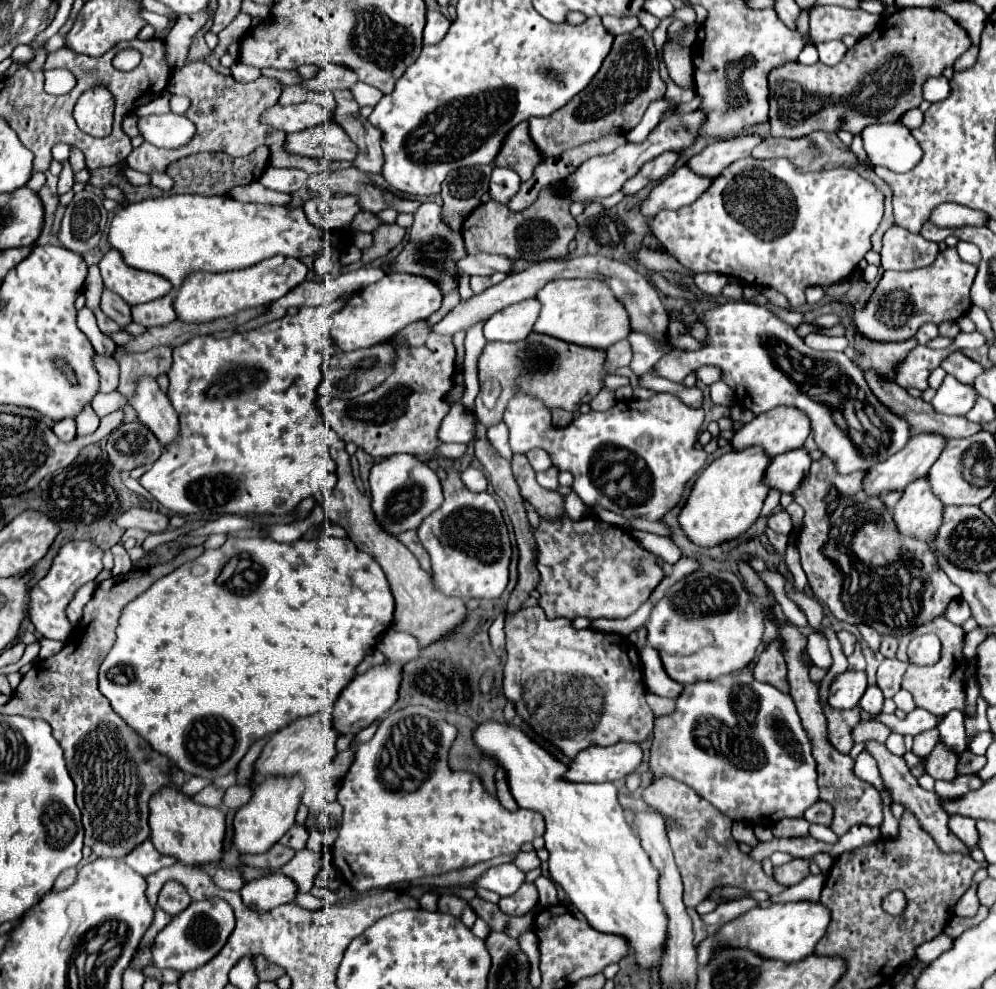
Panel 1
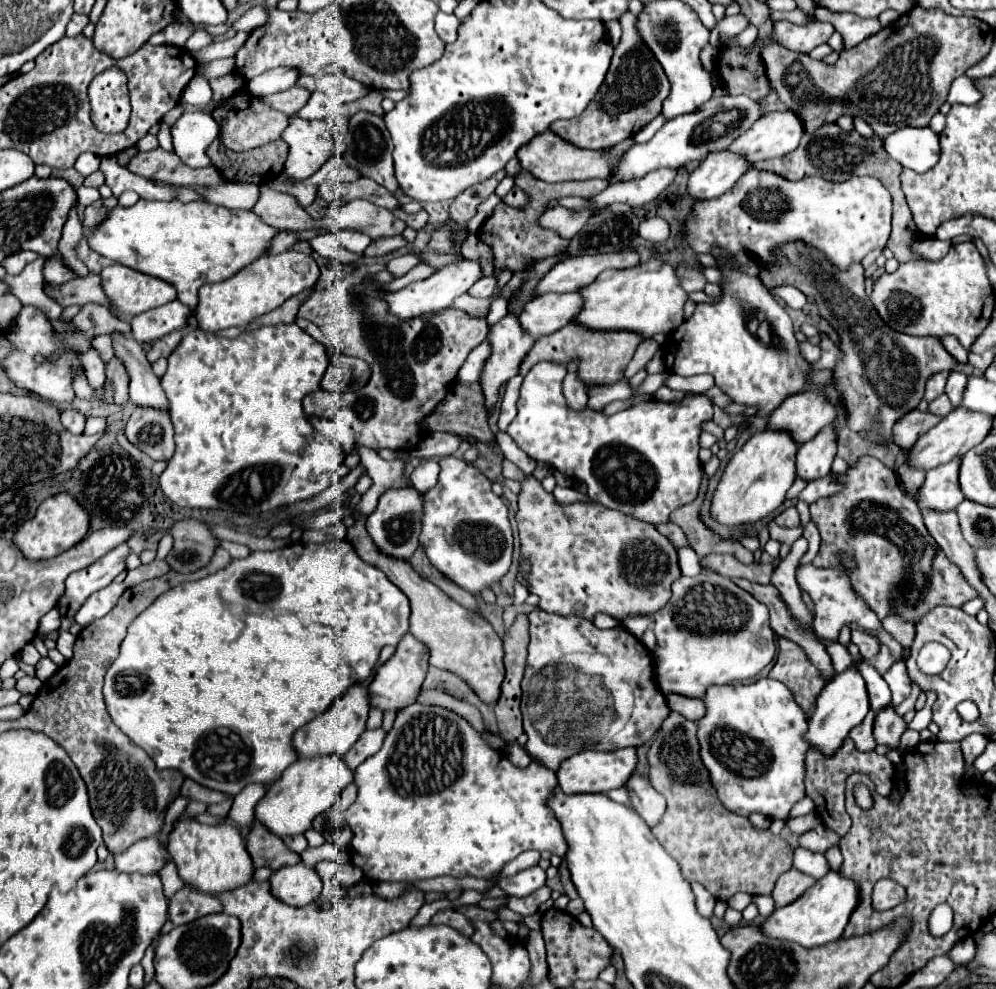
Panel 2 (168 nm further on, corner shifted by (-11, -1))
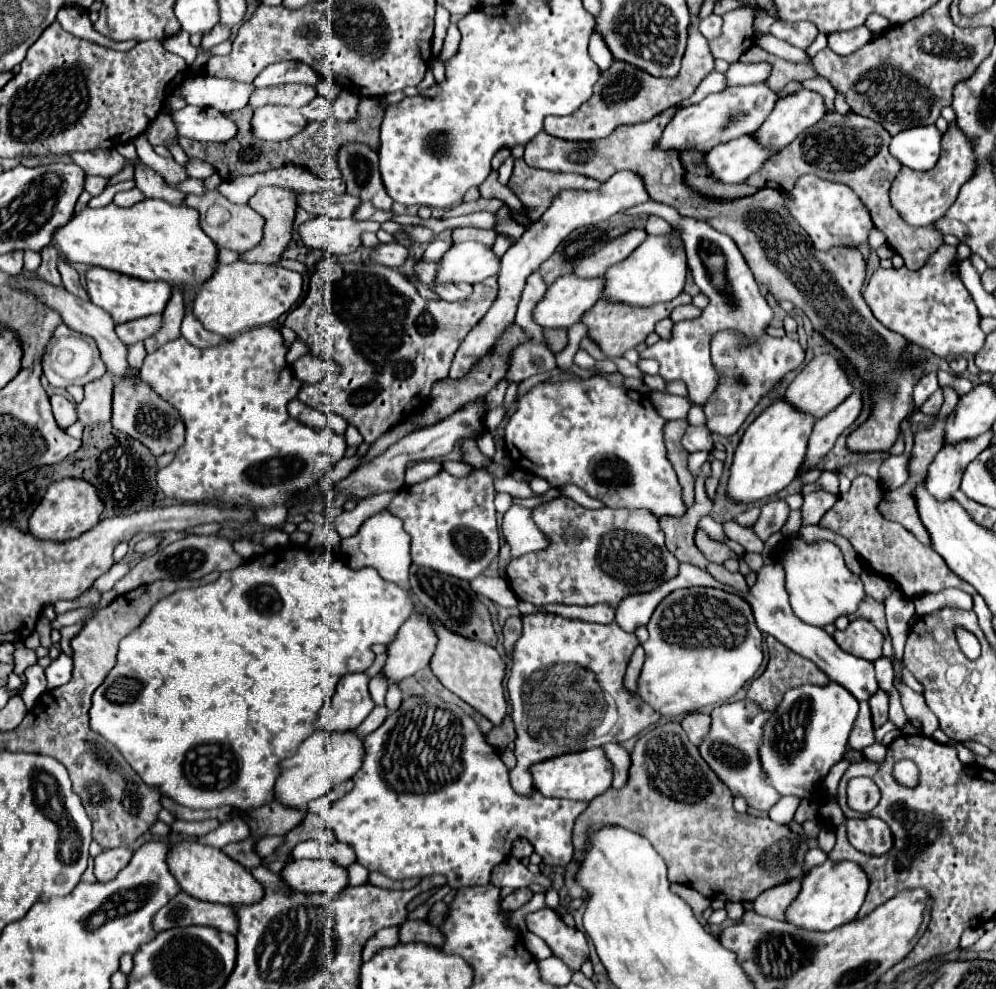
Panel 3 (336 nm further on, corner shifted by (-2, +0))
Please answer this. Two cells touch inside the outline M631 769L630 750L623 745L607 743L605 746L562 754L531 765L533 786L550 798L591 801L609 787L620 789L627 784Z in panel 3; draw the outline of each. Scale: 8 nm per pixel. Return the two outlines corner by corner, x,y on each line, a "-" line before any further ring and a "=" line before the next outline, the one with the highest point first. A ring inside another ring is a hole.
607,743
602,748
606,752
607,759
612,764
612,788
623,788
627,784
629,770
631,769
630,750
616,743
=
602,747
562,754
531,765
533,786
550,798
591,801
612,787
613,769

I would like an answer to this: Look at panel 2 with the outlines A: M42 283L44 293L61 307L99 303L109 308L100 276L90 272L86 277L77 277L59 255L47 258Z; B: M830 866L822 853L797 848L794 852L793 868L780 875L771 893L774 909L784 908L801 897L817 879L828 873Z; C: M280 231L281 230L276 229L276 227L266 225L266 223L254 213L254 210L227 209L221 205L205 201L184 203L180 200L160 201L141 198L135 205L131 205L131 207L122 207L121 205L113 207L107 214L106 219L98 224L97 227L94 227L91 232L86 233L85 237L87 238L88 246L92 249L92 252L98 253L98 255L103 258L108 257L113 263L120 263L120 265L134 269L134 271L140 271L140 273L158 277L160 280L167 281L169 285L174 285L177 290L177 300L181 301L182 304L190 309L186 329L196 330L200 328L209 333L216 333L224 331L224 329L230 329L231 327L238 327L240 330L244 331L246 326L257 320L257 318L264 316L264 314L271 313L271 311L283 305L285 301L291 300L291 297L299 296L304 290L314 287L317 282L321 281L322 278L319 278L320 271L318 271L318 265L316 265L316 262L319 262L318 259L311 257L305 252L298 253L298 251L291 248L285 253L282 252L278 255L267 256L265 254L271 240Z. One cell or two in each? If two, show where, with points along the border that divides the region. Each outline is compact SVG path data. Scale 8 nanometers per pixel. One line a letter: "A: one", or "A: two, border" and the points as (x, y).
A: two, border (76, 276), (60, 284), (43, 283)
B: two, border (793, 868), (797, 868), (816, 879)
C: two, border (264, 254), (228, 278), (206, 283), (198, 290), (195, 317), (199, 327)

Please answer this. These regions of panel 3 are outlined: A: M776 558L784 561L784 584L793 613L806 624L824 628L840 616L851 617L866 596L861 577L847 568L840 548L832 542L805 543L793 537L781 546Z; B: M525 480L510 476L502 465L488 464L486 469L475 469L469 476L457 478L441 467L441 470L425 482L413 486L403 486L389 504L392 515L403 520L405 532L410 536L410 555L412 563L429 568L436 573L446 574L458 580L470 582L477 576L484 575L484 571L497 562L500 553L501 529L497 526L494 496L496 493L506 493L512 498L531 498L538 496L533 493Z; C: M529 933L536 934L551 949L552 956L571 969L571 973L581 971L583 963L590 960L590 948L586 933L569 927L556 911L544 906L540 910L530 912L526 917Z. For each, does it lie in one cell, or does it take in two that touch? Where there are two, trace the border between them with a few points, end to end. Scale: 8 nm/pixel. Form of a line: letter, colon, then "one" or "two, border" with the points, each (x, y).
A: one
B: two, border (507, 472), (504, 476), (497, 477), (493, 481), (492, 485), (496, 492)
C: one

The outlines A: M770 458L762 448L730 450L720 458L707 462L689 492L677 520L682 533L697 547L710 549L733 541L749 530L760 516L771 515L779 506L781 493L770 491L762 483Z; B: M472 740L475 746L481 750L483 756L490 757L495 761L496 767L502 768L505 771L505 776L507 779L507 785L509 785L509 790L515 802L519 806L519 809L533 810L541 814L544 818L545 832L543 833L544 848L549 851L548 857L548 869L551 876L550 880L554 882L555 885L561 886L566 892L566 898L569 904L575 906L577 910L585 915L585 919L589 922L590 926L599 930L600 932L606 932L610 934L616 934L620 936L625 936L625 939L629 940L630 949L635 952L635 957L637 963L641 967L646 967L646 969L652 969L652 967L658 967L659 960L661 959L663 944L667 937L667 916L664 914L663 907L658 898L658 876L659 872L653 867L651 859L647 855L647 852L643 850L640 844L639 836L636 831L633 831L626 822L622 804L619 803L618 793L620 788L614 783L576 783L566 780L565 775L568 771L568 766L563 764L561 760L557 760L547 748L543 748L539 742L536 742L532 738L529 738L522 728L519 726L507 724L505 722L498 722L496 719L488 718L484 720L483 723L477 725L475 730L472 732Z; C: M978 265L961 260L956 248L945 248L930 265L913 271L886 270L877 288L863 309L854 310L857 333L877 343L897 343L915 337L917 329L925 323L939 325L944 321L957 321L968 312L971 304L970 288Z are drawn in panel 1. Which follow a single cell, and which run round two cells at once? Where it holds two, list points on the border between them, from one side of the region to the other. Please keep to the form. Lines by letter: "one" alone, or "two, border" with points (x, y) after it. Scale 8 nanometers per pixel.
A: two, border (769, 490), (764, 497), (759, 512), (760, 515)
B: one
C: one

